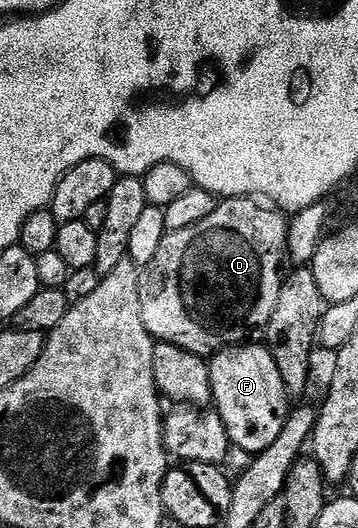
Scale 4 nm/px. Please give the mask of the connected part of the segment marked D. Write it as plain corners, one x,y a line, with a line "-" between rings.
227,197
219,200
208,219
192,223
184,231
167,232
152,263
145,265
138,275
140,315
155,342
175,345
189,353
213,355
231,345
249,342
257,329
265,330
272,311
276,311
276,299
280,299
288,217
277,208
257,203
262,204
250,197

